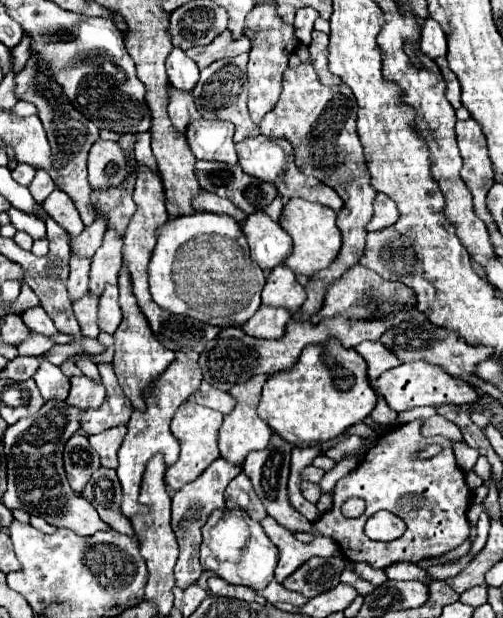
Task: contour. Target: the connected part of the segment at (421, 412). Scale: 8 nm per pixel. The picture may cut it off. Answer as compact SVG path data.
M414 407L398 413L397 420L400 424L408 423L417 419L428 419L437 414L434 407Z

